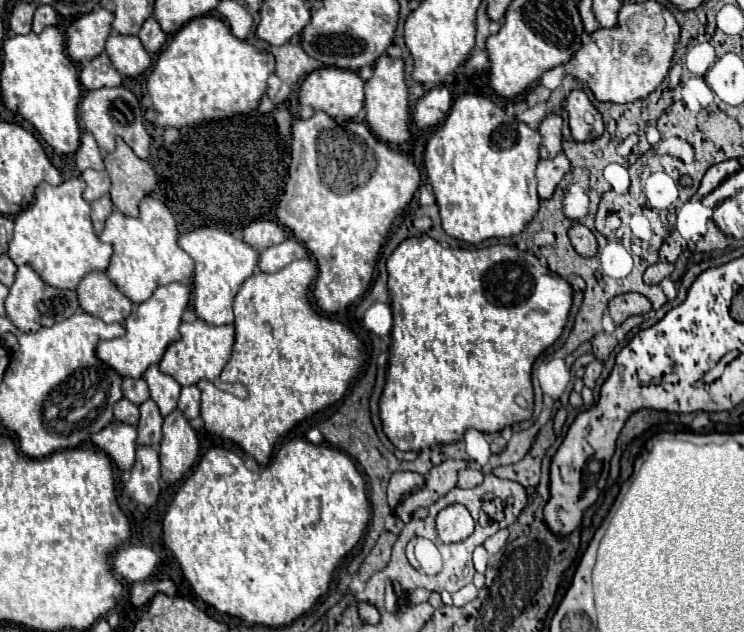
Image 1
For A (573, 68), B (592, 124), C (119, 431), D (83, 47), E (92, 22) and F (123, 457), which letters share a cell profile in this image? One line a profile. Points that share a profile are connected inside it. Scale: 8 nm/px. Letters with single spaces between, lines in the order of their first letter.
A
B
C F
D E

